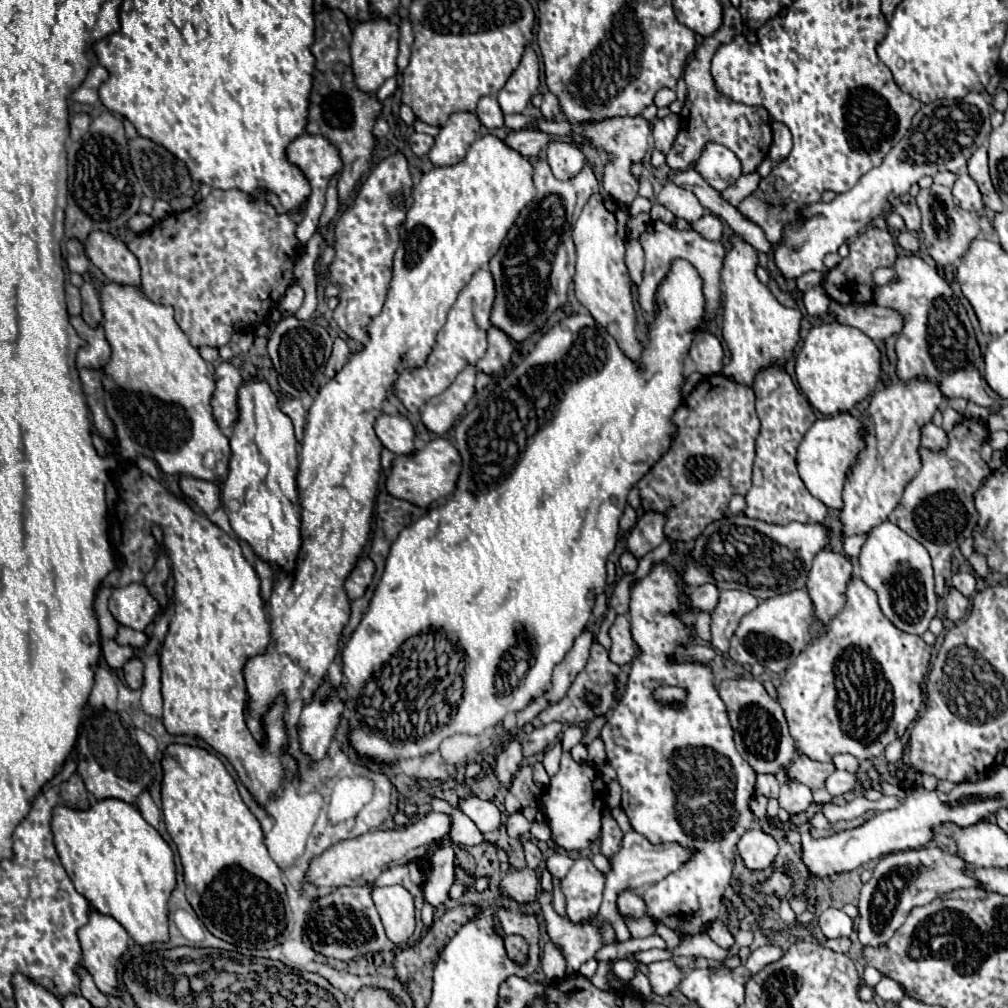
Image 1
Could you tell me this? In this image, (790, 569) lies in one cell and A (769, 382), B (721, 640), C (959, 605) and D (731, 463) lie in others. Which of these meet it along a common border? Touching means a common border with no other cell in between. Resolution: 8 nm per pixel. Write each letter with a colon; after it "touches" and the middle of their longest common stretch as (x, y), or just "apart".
A: touches (779, 524)
B: touches (741, 590)
C: apart
D: touches (709, 524)

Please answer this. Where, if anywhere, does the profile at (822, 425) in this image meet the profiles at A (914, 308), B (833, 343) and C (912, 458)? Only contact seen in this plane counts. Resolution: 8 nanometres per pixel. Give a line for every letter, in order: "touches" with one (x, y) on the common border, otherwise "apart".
A: apart
B: touches (836, 415)
C: touches (857, 461)

